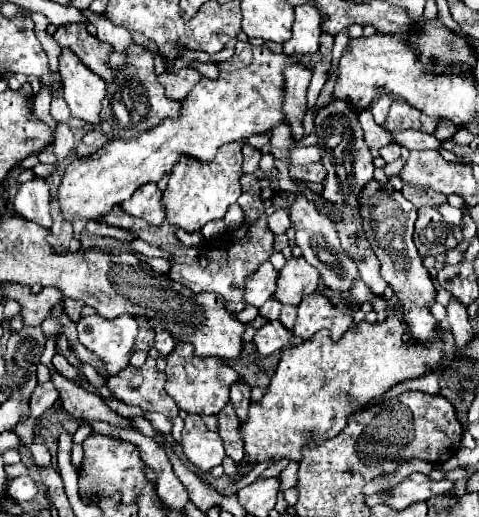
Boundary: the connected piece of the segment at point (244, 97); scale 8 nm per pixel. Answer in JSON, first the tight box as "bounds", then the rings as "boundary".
{"bounds":[55,41,323,223],"boundary":[[[239,41],[235,55],[229,61],[219,63],[219,77],[203,77],[189,93],[189,97],[183,99],[179,119],[165,119],[155,129],[145,131],[129,141],[109,141],[95,155],[69,163],[55,195],[61,207],[61,215],[69,223],[73,223],[73,219],[99,221],[111,211],[113,205],[127,201],[135,189],[145,183],[159,181],[165,173],[169,173],[179,155],[213,161],[219,147],[275,129],[277,125],[285,123],[285,111],[281,111],[285,97],[283,69],[293,63],[305,63],[309,69],[313,69],[319,61],[323,61],[321,53],[311,57],[295,57],[285,53],[277,55],[265,45],[253,47],[251,43]]]}

